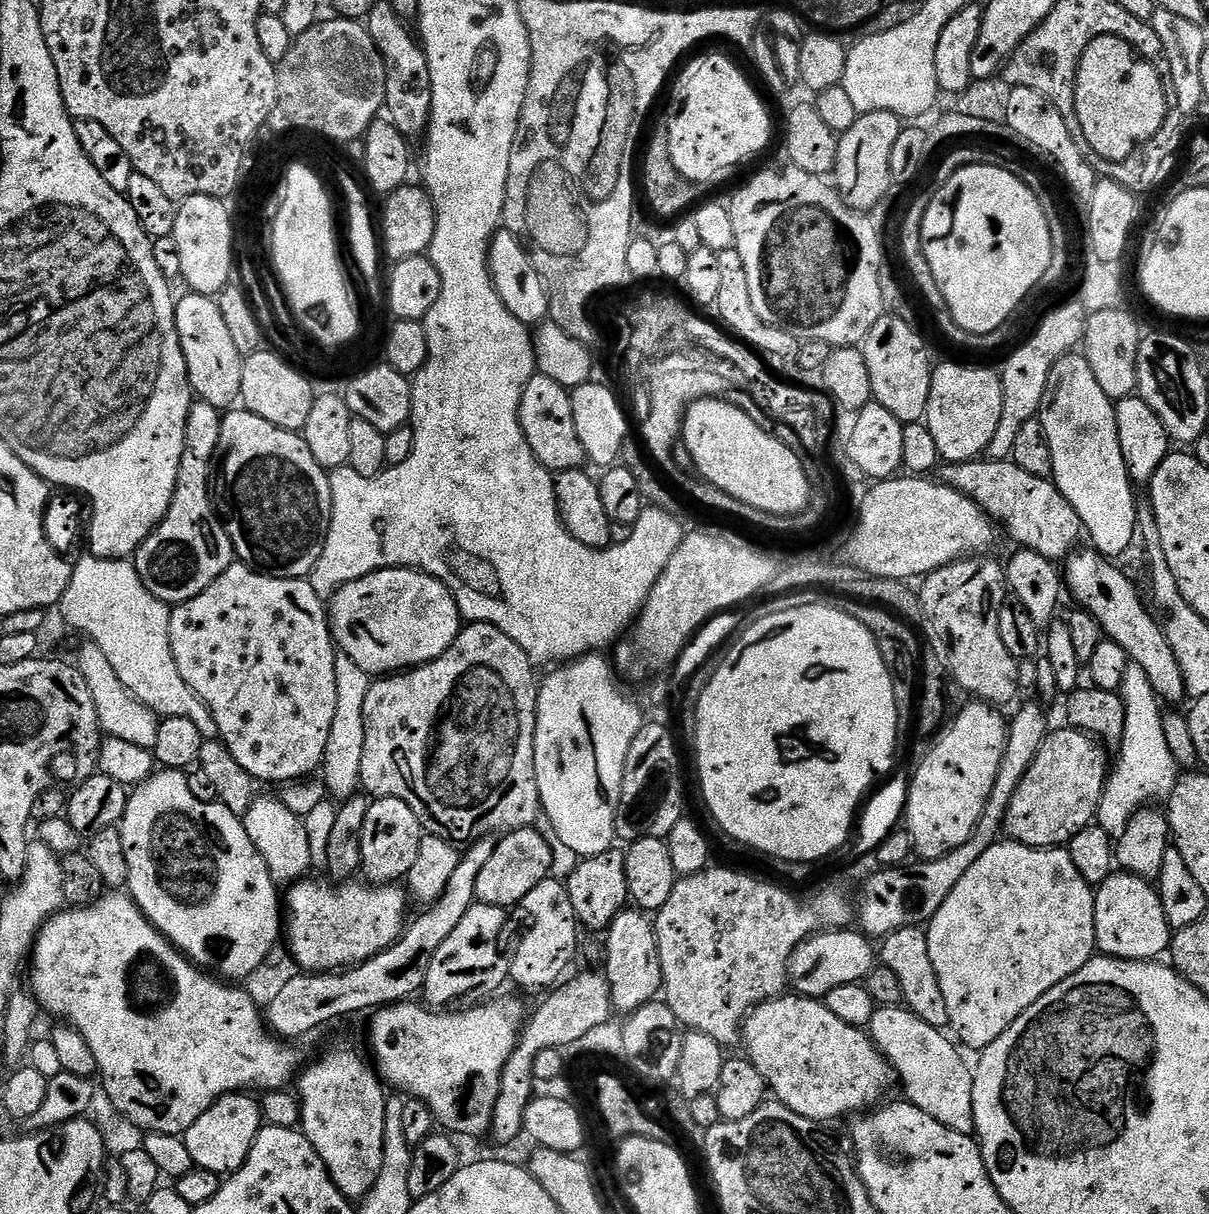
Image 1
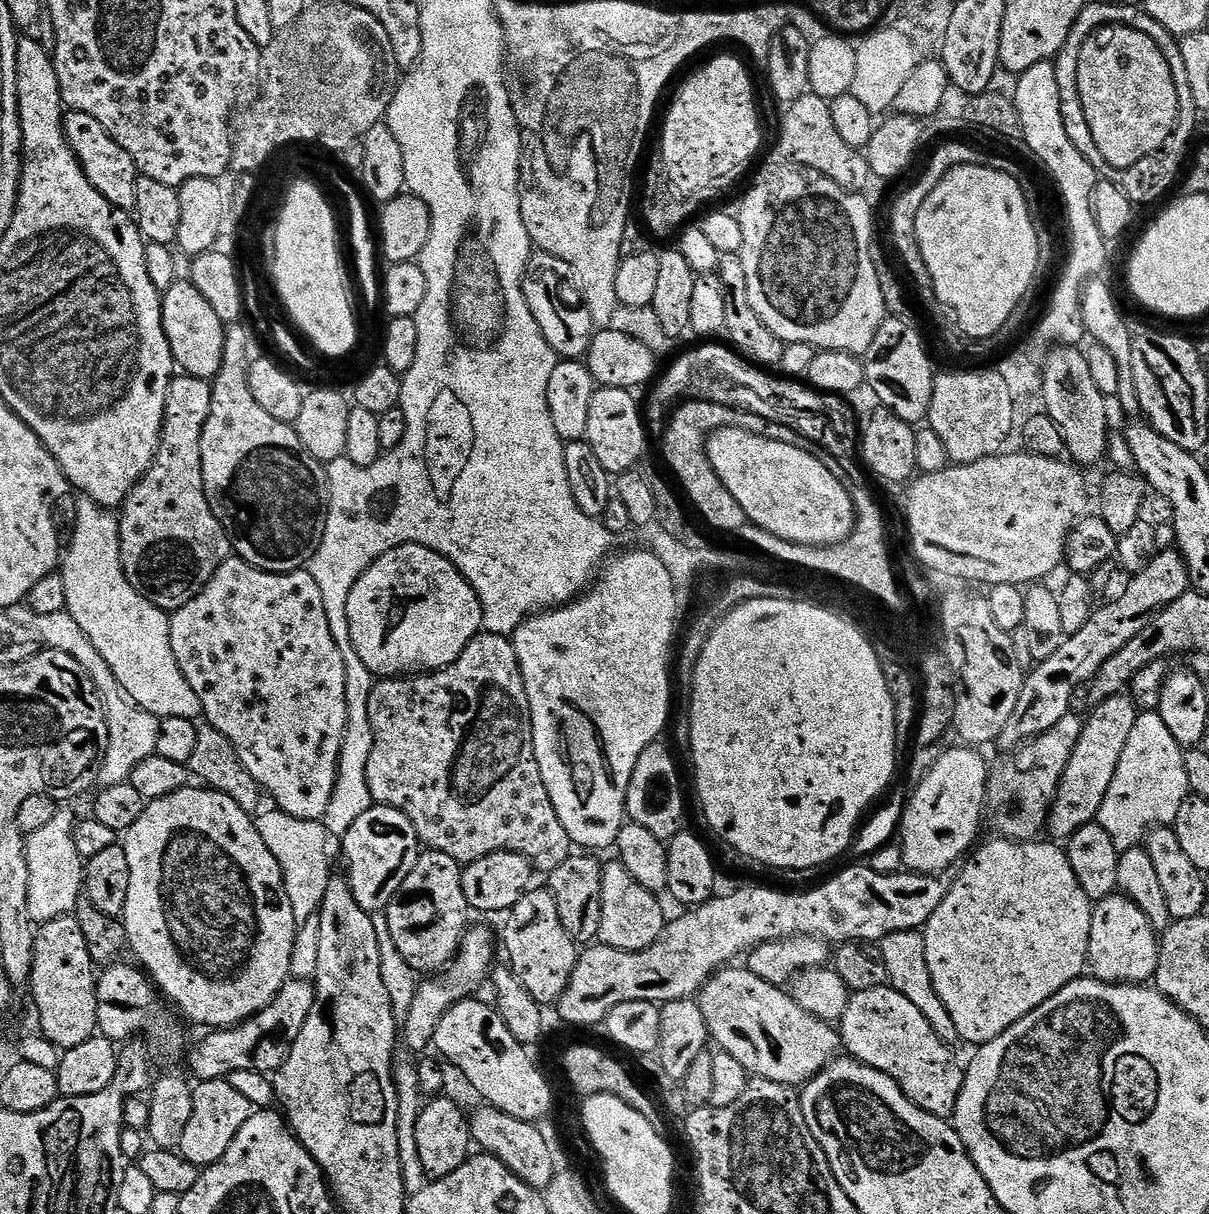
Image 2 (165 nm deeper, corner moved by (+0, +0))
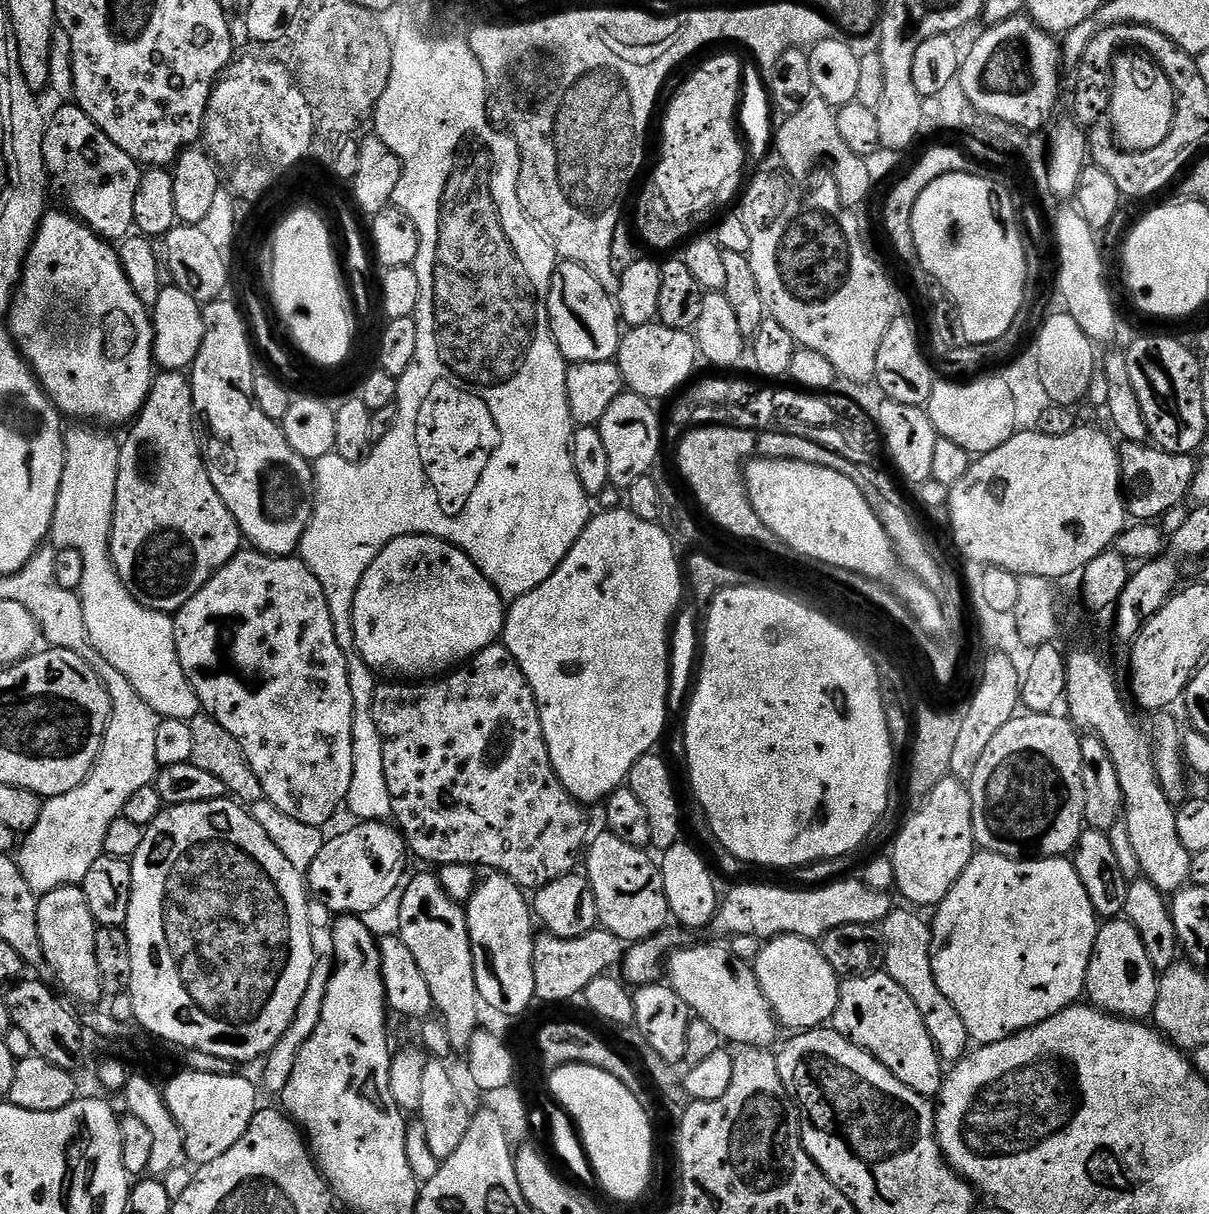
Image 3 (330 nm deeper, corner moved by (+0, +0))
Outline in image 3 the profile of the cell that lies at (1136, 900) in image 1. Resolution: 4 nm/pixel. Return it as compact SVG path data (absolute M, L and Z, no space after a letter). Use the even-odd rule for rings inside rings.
M1105 919L1096 935L1090 966L1086 970L1087 999L1109 1016L1140 1022L1151 1017L1155 1010L1157 979L1158 974L1146 955L1146 946L1142 946L1142 938L1138 938L1138 930L1134 930L1129 920Z

